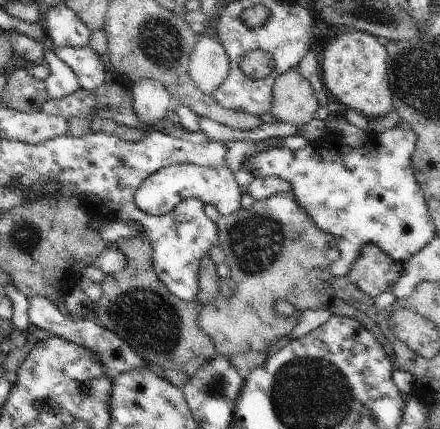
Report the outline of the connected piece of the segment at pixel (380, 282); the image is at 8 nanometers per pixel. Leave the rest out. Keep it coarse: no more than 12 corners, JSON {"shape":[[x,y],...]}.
{"shape":[[368,243],[347,275],[375,299],[391,292],[403,264]]}

